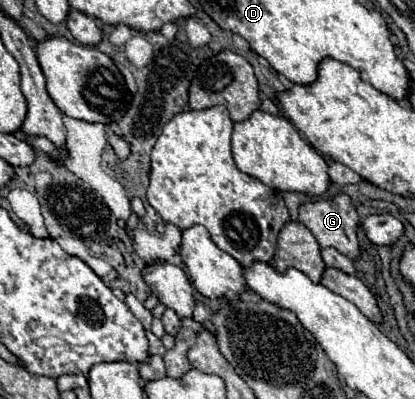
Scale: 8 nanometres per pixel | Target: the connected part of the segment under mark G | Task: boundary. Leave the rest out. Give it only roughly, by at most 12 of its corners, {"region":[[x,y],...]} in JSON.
{"region":[[349,195],[299,207],[321,247],[357,259],[359,215]]}

